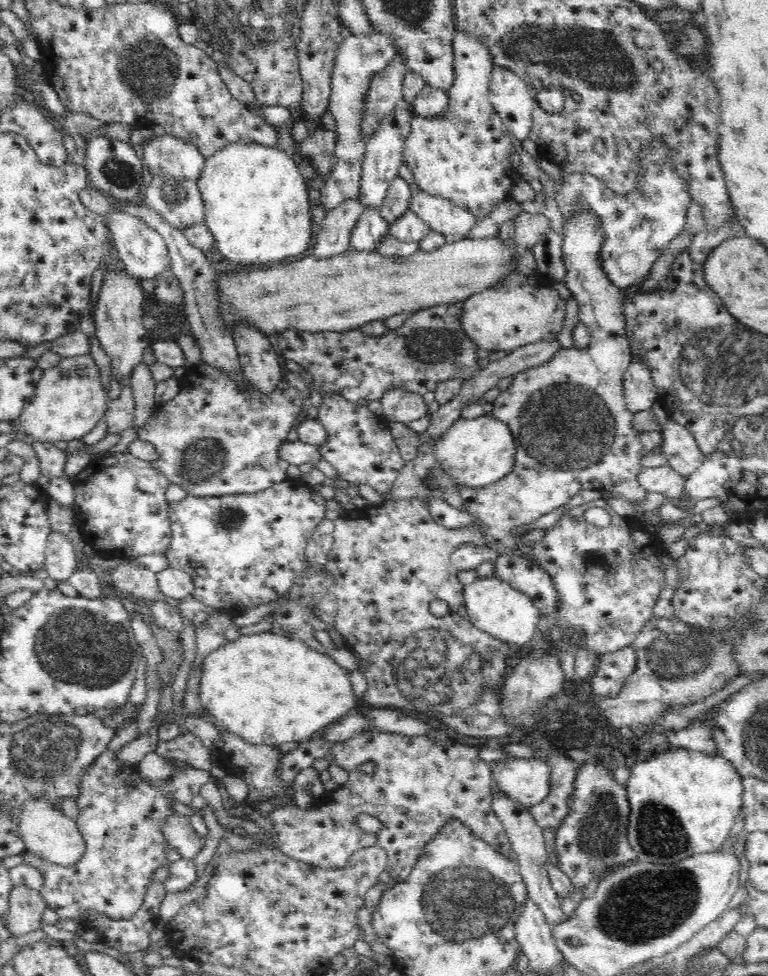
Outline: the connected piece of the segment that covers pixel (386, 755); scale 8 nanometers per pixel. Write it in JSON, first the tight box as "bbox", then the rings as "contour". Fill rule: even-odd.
{"bbox":[266,729,513,882],"contour":[[[378,729],[360,731],[348,740],[334,743],[325,754],[328,762],[348,769],[349,779],[334,792],[325,792],[306,810],[298,808],[296,802],[287,801],[284,806],[275,808],[266,814],[272,821],[273,843],[285,852],[287,856],[296,858],[301,862],[314,863],[322,867],[343,867],[349,859],[364,848],[378,846],[387,853],[386,872],[390,878],[398,882],[406,880],[412,868],[419,862],[426,846],[438,836],[438,832],[448,822],[458,820],[467,828],[475,838],[484,841],[488,846],[506,857],[510,857],[513,848],[510,837],[492,809],[493,781],[491,770],[486,762],[482,762],[474,749],[464,747],[454,748],[450,744],[438,744],[427,736],[403,735],[400,733],[380,732]],[[365,760],[376,761],[376,768],[372,774],[357,771],[357,766]],[[369,814],[382,821],[382,828],[378,833],[370,833],[358,825],[358,816]]]}

